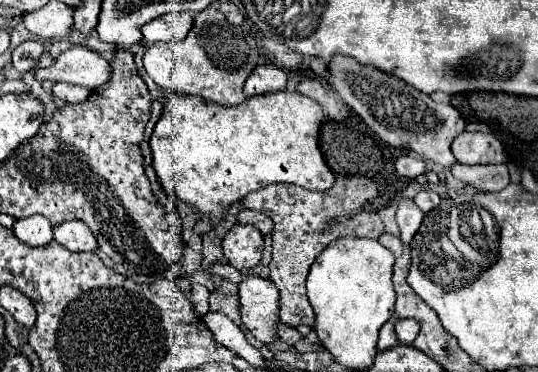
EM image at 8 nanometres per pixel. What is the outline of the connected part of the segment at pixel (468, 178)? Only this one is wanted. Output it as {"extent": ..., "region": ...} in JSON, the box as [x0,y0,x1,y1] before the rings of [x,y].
{"extent":[452,162,510,192],"region":[[[456,162],[452,166],[452,176],[464,184],[478,186],[484,192],[498,192],[510,184],[506,164],[466,165]]]}

